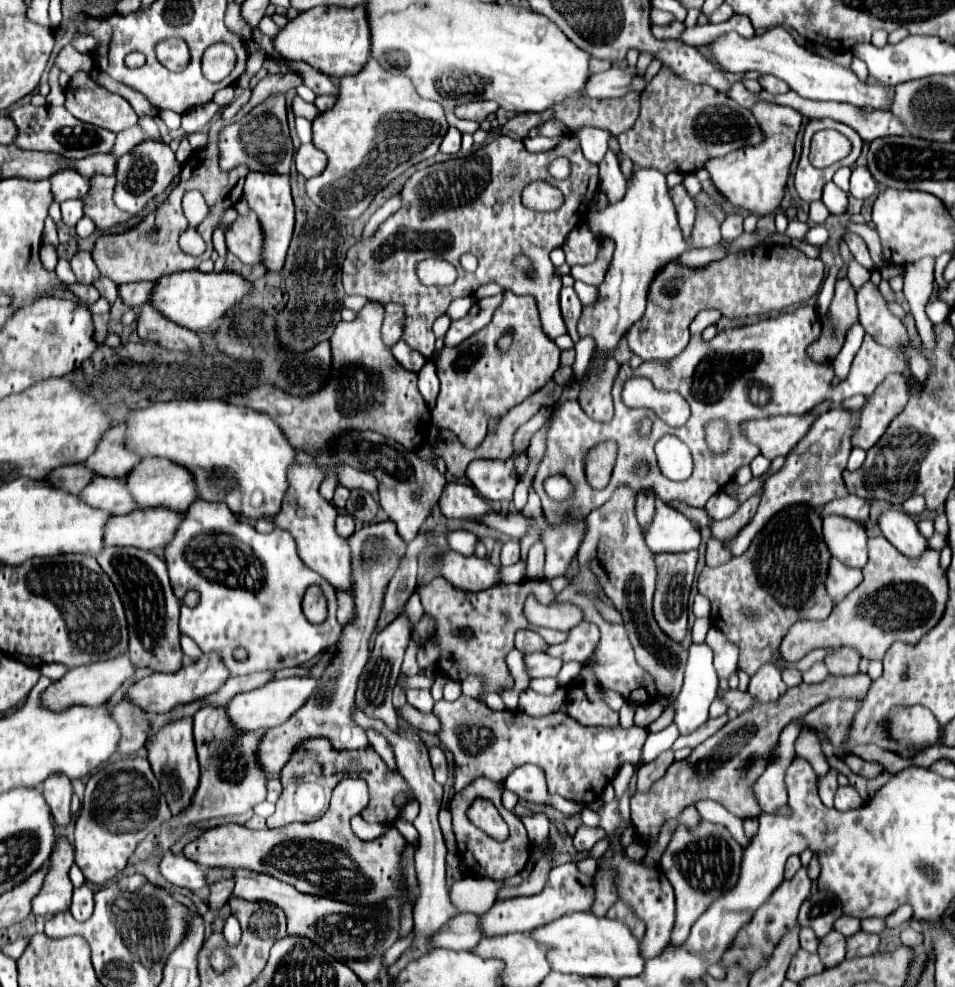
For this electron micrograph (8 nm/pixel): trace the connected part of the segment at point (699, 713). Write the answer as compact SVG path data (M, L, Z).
M693 643L689 647L689 659L687 659L687 669L685 669L685 683L679 693L679 697L673 701L677 707L675 723L681 731L681 735L693 733L697 727L701 727L709 719L709 705L713 703L717 695L717 673L713 669L713 651L707 643Z

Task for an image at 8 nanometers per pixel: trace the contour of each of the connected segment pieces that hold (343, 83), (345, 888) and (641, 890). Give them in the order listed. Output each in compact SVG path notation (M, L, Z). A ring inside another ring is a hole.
M369 59L365 69L359 73L341 77L339 89L341 95L335 107L313 119L313 145L329 157L329 163L319 177L307 181L307 195L317 207L323 207L331 215L359 217L369 207L379 189L391 183L405 169L433 157L439 151L441 139L449 125L445 121L445 111L437 101L421 99L407 77L387 73L373 59Z
M345 777L337 783L331 795L331 805L327 813L311 823L291 823L281 829L263 829L263 831L253 831L241 825L225 825L217 827L211 831L205 831L197 841L187 843L183 847L183 855L187 859L193 859L197 865L211 869L211 867L245 867L251 871L267 873L279 881L285 881L293 885L301 893L311 893L311 895L321 895L321 897L331 897L337 901L345 903L361 903L361 905L377 905L389 895L397 893L397 887L403 883L401 871L399 871L399 861L401 861L401 851L405 847L405 839L399 831L389 831L383 833L381 837L373 841L363 841L359 839L351 827L349 819L351 815L359 815L369 802L369 791L366 781L363 779L353 779Z
M625 763L625 767L621 767L621 771L617 771L617 775L613 777L613 789L615 789L615 799L611 803L605 803L605 807L599 811L601 815L601 827L607 831L609 835L609 847L613 849L613 857L609 859L599 859L599 869L607 871L611 869L615 873L615 885L617 885L617 893L619 899L629 905L629 909L645 923L645 935L641 939L641 957L643 959L653 959L657 957L665 945L669 943L669 935L671 935L671 927L673 927L673 919L675 919L675 897L673 897L673 889L669 879L665 877L665 873L659 873L659 867L647 867L643 861L631 861L625 859L625 849L621 845L621 839L617 835L617 829L621 825L621 815L619 815L619 799L621 795L627 791L629 779L633 777L635 767L631 763Z

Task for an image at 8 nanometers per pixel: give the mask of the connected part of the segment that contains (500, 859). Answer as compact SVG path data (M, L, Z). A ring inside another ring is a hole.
M479 777L475 779L471 785L467 785L461 793L455 793L453 799L449 801L449 809L451 809L451 815L453 815L453 833L455 833L455 839L457 839L457 849L459 849L459 857L461 861L467 865L467 869L477 875L477 877L487 877L487 879L493 879L493 881L503 881L507 877L513 877L517 875L527 859L529 859L529 839L527 839L527 831L521 823L521 819L513 813L513 811L507 811L503 805L501 805L501 793L503 793L503 787L491 779L485 779L485 777ZM475 797L485 797L485 799L491 799L495 803L495 807L499 809L499 813L505 817L507 825L509 825L509 839L499 843L495 839L491 839L489 835L485 835L481 829L477 829L469 819L467 819L467 807L471 805L471 801Z

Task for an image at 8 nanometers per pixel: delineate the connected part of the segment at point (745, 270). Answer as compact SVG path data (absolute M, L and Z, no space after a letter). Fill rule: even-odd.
M761 245L753 249L743 249L733 255L727 255L721 261L709 263L703 271L695 271L691 267L681 267L677 261L671 261L663 267L663 271L655 277L651 283L651 291L647 297L647 311L645 315L627 331L625 339L629 341L629 347L635 355L639 355L643 361L669 361L675 359L689 343L689 323L693 317L703 309L719 309L725 317L749 317L749 315L761 315L761 313L773 313L783 311L791 305L801 305L807 299L811 299L823 285L825 279L825 267L821 259L809 259L795 247L785 245Z

